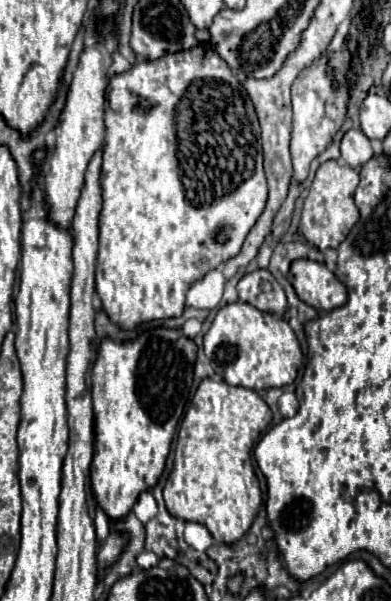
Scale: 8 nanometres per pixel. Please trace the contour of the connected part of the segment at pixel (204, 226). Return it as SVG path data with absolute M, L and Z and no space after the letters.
M202 43L202 47L194 47L190 51L180 51L174 55L164 55L158 61L138 61L128 73L114 77L108 89L126 89L132 97L132 105L124 105L120 109L106 107L104 125L106 125L106 143L104 143L104 161L102 161L102 213L100 213L100 249L96 263L96 291L102 301L104 313L110 317L114 325L120 329L134 329L142 323L156 319L174 319L184 311L184 299L192 283L200 281L208 271L216 269L224 261L236 257L242 249L242 243L248 231L254 227L258 217L266 207L268 185L262 167L262 141L260 141L260 125L254 113L254 105L246 95L244 87L236 83L230 67L220 59L214 47L204 47L210 43Z

